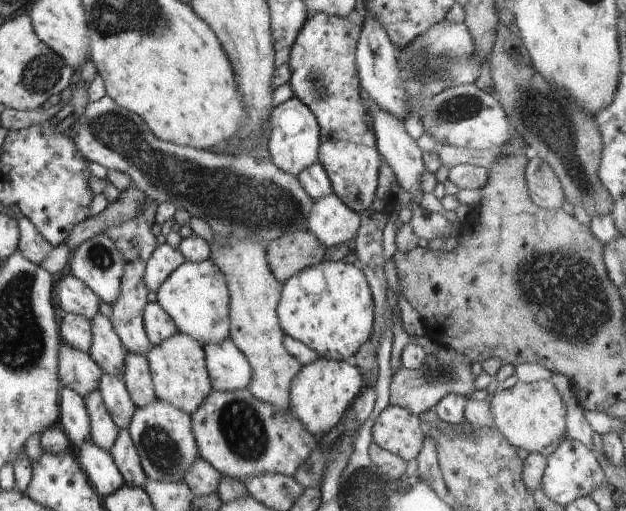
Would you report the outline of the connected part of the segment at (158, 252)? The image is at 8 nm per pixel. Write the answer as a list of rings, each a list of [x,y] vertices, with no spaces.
[[[165,243],[157,245],[153,254],[147,260],[144,270],[145,284],[150,292],[157,292],[159,286],[169,278],[169,275],[185,262],[181,251]]]

